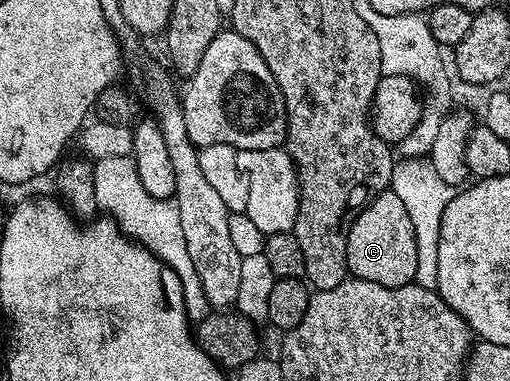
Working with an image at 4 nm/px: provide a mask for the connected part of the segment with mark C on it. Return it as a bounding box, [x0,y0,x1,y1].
[347,189,418,286]

